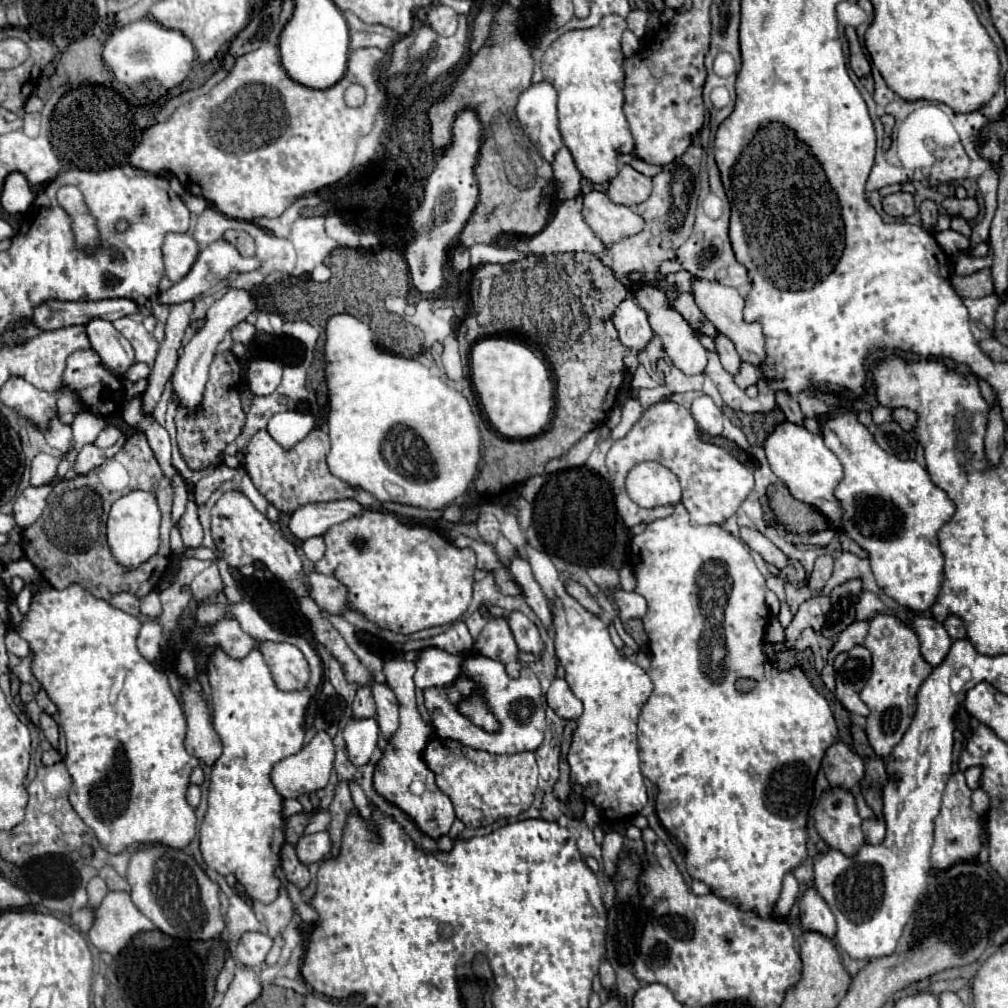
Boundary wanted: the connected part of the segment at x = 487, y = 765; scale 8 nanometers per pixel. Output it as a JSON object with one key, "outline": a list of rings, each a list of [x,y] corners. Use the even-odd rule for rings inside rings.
{"outline":[[[434,735],[424,751],[424,759],[436,773],[438,787],[452,799],[456,817],[470,829],[492,825],[498,819],[516,817],[532,805],[538,777],[534,753],[492,755]]]}

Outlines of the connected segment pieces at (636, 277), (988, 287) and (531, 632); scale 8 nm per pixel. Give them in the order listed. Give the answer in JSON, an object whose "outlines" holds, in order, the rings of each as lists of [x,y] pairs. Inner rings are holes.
{"outlines":[[[[630,271],[630,273],[628,273],[628,279],[638,287],[638,289],[634,291],[634,297],[636,297],[636,301],[646,309],[650,327],[654,329],[654,335],[662,341],[662,347],[664,347],[666,355],[670,357],[670,361],[672,361],[682,373],[686,373],[686,375],[702,373],[702,371],[706,369],[706,363],[708,363],[708,351],[706,351],[704,345],[700,343],[702,331],[694,329],[694,327],[670,305],[666,293],[664,293],[660,287],[646,285],[642,271]]],[[[990,269],[976,271],[974,275],[968,275],[968,277],[954,275],[952,277],[952,287],[960,297],[970,297],[970,299],[986,297],[986,295],[994,293],[994,281],[992,281]]],[[[512,611],[506,617],[510,631],[514,633],[514,639],[518,643],[518,649],[524,653],[532,653],[532,655],[540,655],[542,653],[542,641],[538,635],[536,625],[520,611]]]]}

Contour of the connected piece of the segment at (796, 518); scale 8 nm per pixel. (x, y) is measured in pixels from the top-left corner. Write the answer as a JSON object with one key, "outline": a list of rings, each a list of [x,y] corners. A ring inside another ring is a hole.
{"outline":[[[774,483],[766,491],[778,523],[792,533],[828,529],[828,521],[820,511],[812,511],[808,503],[794,499],[784,483]]]}

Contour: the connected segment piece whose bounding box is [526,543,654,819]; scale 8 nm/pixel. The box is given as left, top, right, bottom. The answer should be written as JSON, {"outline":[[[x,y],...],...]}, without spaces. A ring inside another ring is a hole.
{"outline":[[[526,543],[526,559],[534,579],[552,603],[556,655],[566,671],[564,679],[572,693],[584,703],[584,713],[578,719],[578,729],[568,753],[570,781],[582,787],[584,797],[596,805],[600,815],[608,819],[636,815],[646,805],[646,785],[640,773],[638,717],[652,695],[652,681],[644,669],[618,655],[608,625],[600,617],[590,615],[566,593],[562,575],[550,555]]]}

